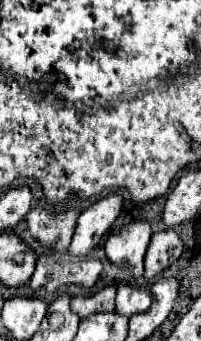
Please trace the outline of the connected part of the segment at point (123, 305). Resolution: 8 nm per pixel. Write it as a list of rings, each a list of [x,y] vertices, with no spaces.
[[[121,283],[117,289],[117,307],[115,311],[119,311],[119,315],[131,319],[133,315],[139,315],[143,311],[149,311],[151,307],[151,291],[149,285],[127,285]]]

